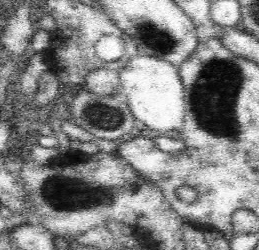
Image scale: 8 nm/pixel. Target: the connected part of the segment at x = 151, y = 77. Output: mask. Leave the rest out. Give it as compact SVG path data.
M139 54L127 64L125 70L121 70L121 84L129 100L129 110L137 120L145 122L151 130L157 130L159 136L167 136L171 130L181 132L185 118L185 90L179 68L173 68L167 60Z

